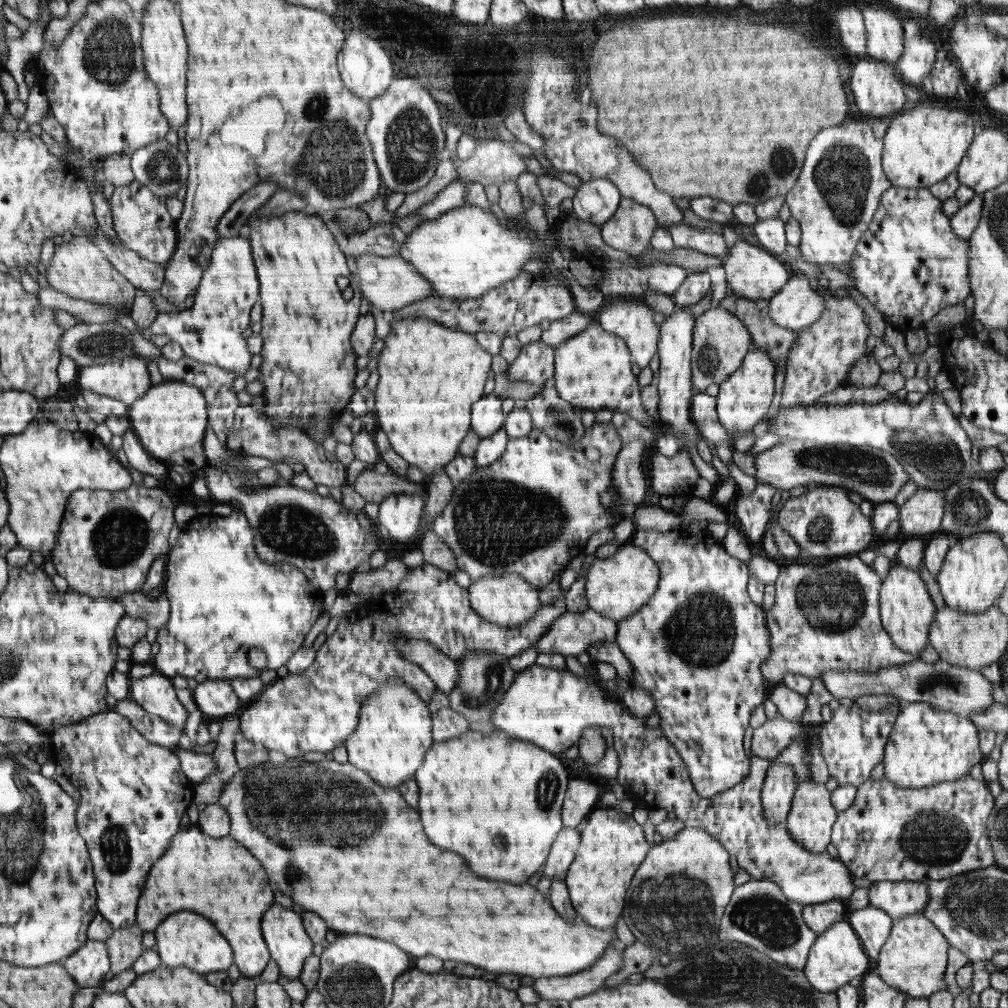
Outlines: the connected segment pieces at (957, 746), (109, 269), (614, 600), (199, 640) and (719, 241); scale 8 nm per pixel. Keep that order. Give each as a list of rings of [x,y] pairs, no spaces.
[[[904,702],[890,733],[883,756],[885,776],[900,788],[924,788],[945,781],[954,781],[968,775],[970,768],[984,761],[979,749],[979,730],[972,720],[957,714],[941,711],[930,703]]]
[[[73,237],[55,246],[50,264],[46,269],[48,284],[72,298],[98,304],[111,304],[130,314],[136,299],[137,288],[118,272],[106,255],[86,237]]]
[[[629,542],[620,545],[619,550],[610,558],[589,558],[586,574],[585,591],[588,607],[600,615],[615,620],[617,623],[630,615],[638,613],[650,598],[654,596],[657,582],[660,581],[660,569],[642,549]]]
[[[233,511],[229,516],[198,515],[197,518],[181,529],[176,545],[167,554],[166,584],[164,586],[166,586],[165,594],[170,606],[170,617],[164,628],[158,633],[157,642],[160,649],[151,662],[155,671],[160,675],[168,678],[176,676],[186,677],[186,679],[191,678],[196,680],[198,684],[217,679],[232,680],[234,678],[259,677],[261,675],[260,670],[252,668],[250,662],[248,662],[248,652],[252,648],[261,648],[266,653],[266,669],[279,669],[281,666],[286,666],[294,652],[302,646],[302,642],[304,642],[306,634],[310,632],[310,628],[314,626],[314,622],[320,618],[320,614],[324,613],[324,591],[320,592],[318,588],[310,584],[309,578],[296,565],[290,566],[287,563],[268,564],[266,561],[262,561],[254,548],[254,533],[252,530],[248,517],[242,511]]]
[[[684,223],[670,226],[662,226],[672,235],[674,244],[680,248],[692,248],[698,252],[725,258],[728,253],[728,245],[720,233],[709,230],[700,230]]]

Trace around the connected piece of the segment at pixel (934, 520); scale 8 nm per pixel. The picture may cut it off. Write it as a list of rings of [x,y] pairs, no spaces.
[[[943,492],[914,493],[904,505],[898,506],[901,532],[908,535],[940,532],[945,504]]]

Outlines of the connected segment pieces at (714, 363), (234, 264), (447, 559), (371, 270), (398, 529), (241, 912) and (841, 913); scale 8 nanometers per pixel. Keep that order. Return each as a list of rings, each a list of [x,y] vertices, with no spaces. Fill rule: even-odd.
[[[720,305],[710,307],[695,318],[692,337],[691,382],[694,392],[705,392],[710,384],[722,384],[733,372],[736,372],[746,353],[752,349],[751,334],[742,321]]]
[[[241,235],[220,238],[214,246],[211,263],[203,272],[201,284],[189,309],[184,306],[180,312],[159,313],[154,322],[143,329],[138,328],[130,315],[112,321],[128,328],[133,334],[142,335],[148,341],[157,335],[168,336],[181,346],[185,356],[199,363],[219,366],[238,376],[244,375],[250,370],[253,354],[247,347],[246,339],[242,338],[242,333],[249,327],[252,307],[260,298],[256,261],[253,259],[249,238]]]
[[[427,529],[423,536],[420,537],[420,550],[427,564],[436,566],[436,568],[450,574],[458,570],[453,550],[441,540],[441,537],[436,536],[436,532],[432,532],[432,529]]]
[[[364,252],[356,257],[354,278],[361,284],[362,294],[366,296],[366,300],[382,312],[400,310],[413,302],[418,302],[435,294],[432,285],[426,278],[419,274],[411,262],[403,259],[400,255],[382,257]]]
[[[386,495],[379,504],[376,524],[382,524],[394,541],[402,543],[420,532],[418,524],[421,524],[424,510],[424,500],[420,495]]]
[[[190,825],[186,830],[179,830],[170,839],[169,847],[164,854],[154,862],[147,874],[142,894],[138,899],[136,924],[144,932],[154,932],[172,912],[192,911],[202,912],[202,916],[213,921],[213,925],[230,943],[233,950],[233,962],[238,966],[244,977],[256,977],[269,964],[272,954],[268,942],[262,934],[261,920],[265,912],[273,906],[276,891],[269,883],[269,875],[264,865],[237,840],[229,834],[214,838],[196,825]]]
[[[839,900],[803,905],[803,921],[816,934],[824,932],[831,924],[846,920],[846,905]]]

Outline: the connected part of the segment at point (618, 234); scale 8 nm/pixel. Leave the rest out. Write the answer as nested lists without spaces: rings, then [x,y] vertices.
[[[622,198],[614,216],[601,224],[600,234],[608,246],[636,256],[651,243],[656,228],[657,218],[650,208]]]

